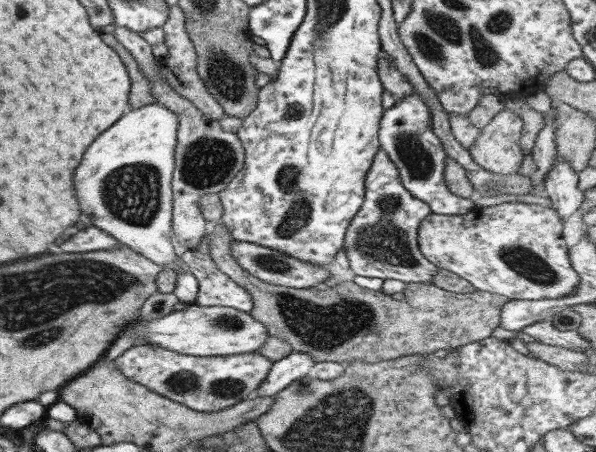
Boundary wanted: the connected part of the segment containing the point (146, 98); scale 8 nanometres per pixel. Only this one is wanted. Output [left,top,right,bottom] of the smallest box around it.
[101,33,158,109]

